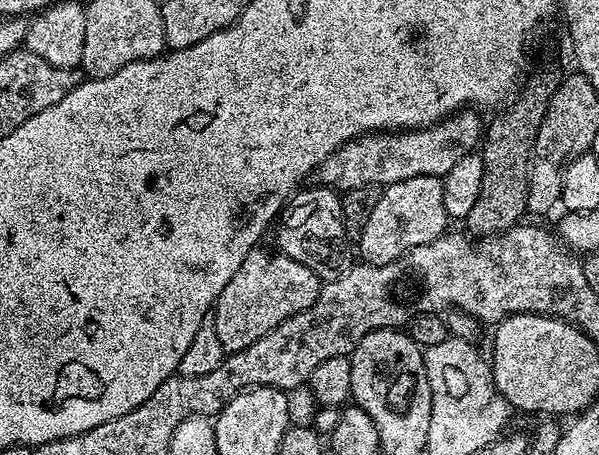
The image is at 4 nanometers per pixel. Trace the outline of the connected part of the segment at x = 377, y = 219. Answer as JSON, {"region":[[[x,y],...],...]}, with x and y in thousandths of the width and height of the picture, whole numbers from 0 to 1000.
{"region":[[[699,385],[678,389],[678,398],[646,404],[636,418],[624,462],[604,503],[598,527],[598,560],[618,582],[644,582],[671,556],[698,538],[718,538],[750,505],[751,484],[745,451],[738,444],[740,391],[733,385]]]}

